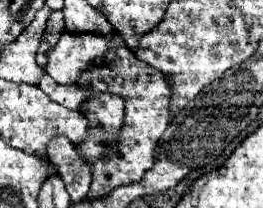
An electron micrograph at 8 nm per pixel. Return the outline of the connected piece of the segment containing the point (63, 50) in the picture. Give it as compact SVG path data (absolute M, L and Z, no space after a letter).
M63 33L55 49L47 53L49 63L45 73L51 75L57 83L73 83L81 71L99 55L109 49L111 39L99 35L71 35Z

